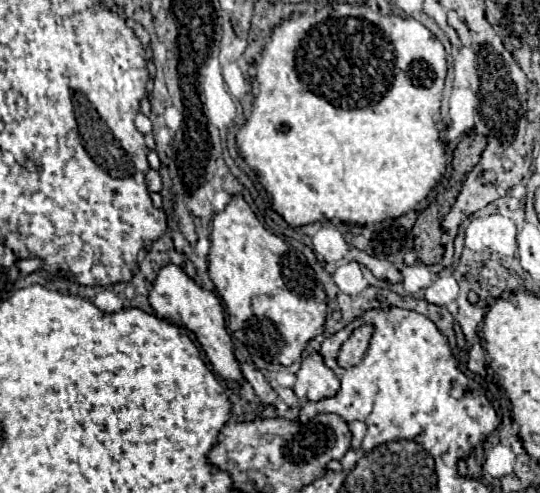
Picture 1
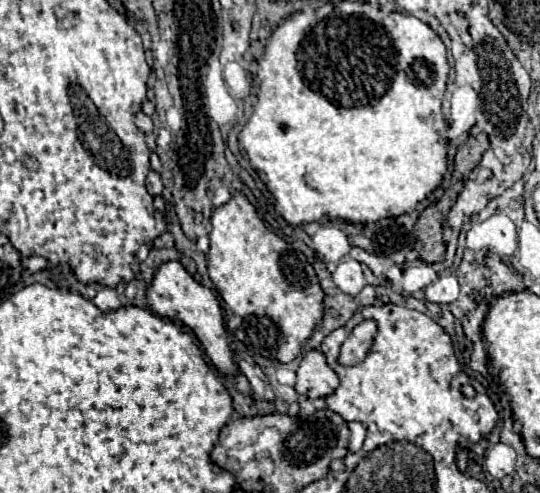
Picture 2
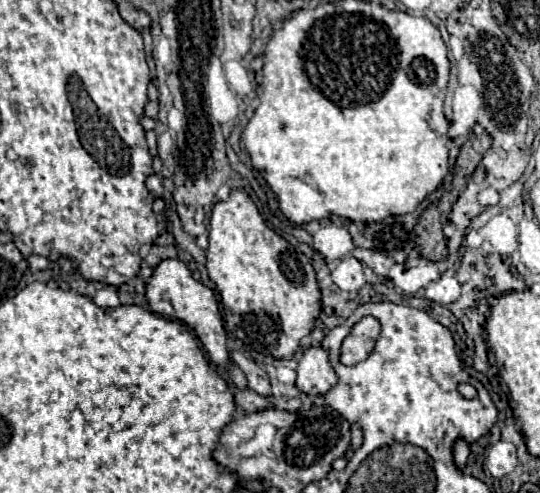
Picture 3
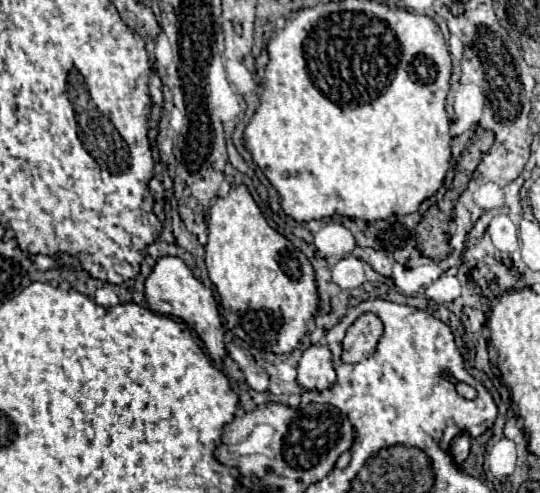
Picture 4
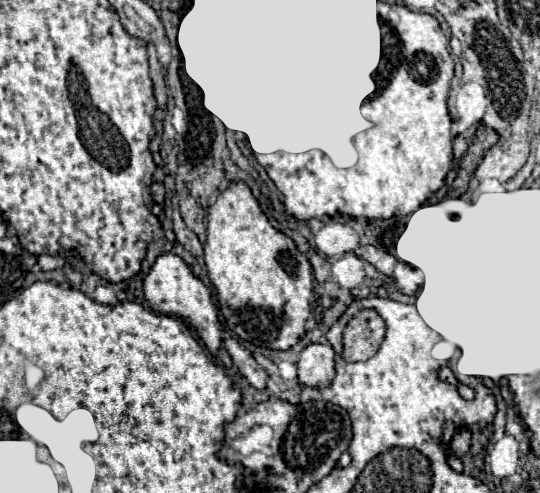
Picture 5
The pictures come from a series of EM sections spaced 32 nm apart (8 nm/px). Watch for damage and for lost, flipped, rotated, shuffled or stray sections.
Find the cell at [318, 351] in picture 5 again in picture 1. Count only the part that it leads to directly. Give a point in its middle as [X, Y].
[316, 383]

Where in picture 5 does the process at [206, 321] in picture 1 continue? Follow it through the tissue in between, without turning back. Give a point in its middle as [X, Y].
[171, 289]

